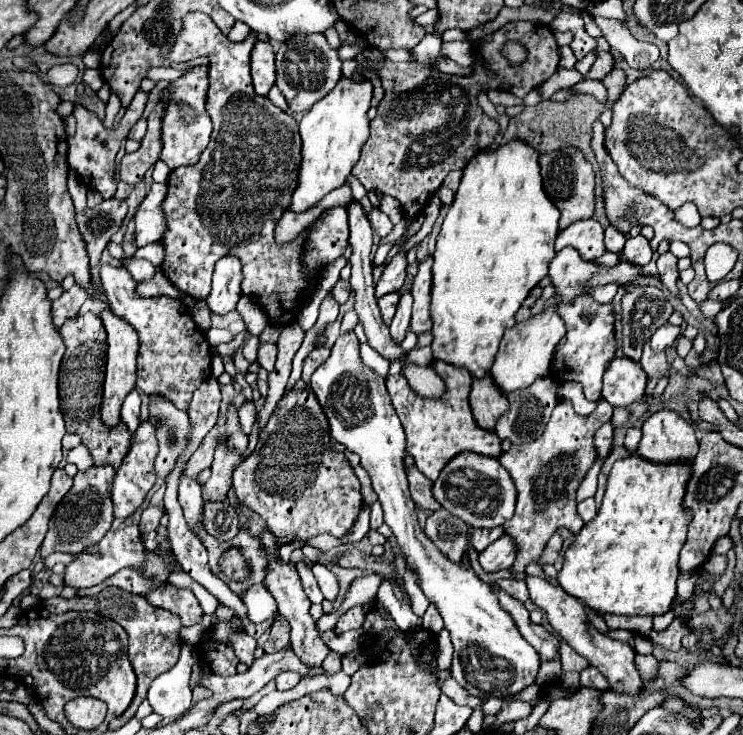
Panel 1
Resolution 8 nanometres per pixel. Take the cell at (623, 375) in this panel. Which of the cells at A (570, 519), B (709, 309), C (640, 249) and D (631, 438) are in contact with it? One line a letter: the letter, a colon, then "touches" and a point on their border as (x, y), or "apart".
A: touches (608, 401)
B: apart
C: apart
D: apart

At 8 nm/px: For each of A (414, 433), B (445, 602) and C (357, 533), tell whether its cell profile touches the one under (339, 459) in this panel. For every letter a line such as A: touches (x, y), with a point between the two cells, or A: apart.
A: apart
B: touches (324, 413)
C: touches (354, 521)

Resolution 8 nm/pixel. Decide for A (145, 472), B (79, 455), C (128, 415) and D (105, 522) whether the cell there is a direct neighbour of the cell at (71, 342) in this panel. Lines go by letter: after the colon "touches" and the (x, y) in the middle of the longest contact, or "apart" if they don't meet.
A: touches (126, 452)
B: touches (89, 452)
C: touches (126, 426)
D: touches (106, 464)

